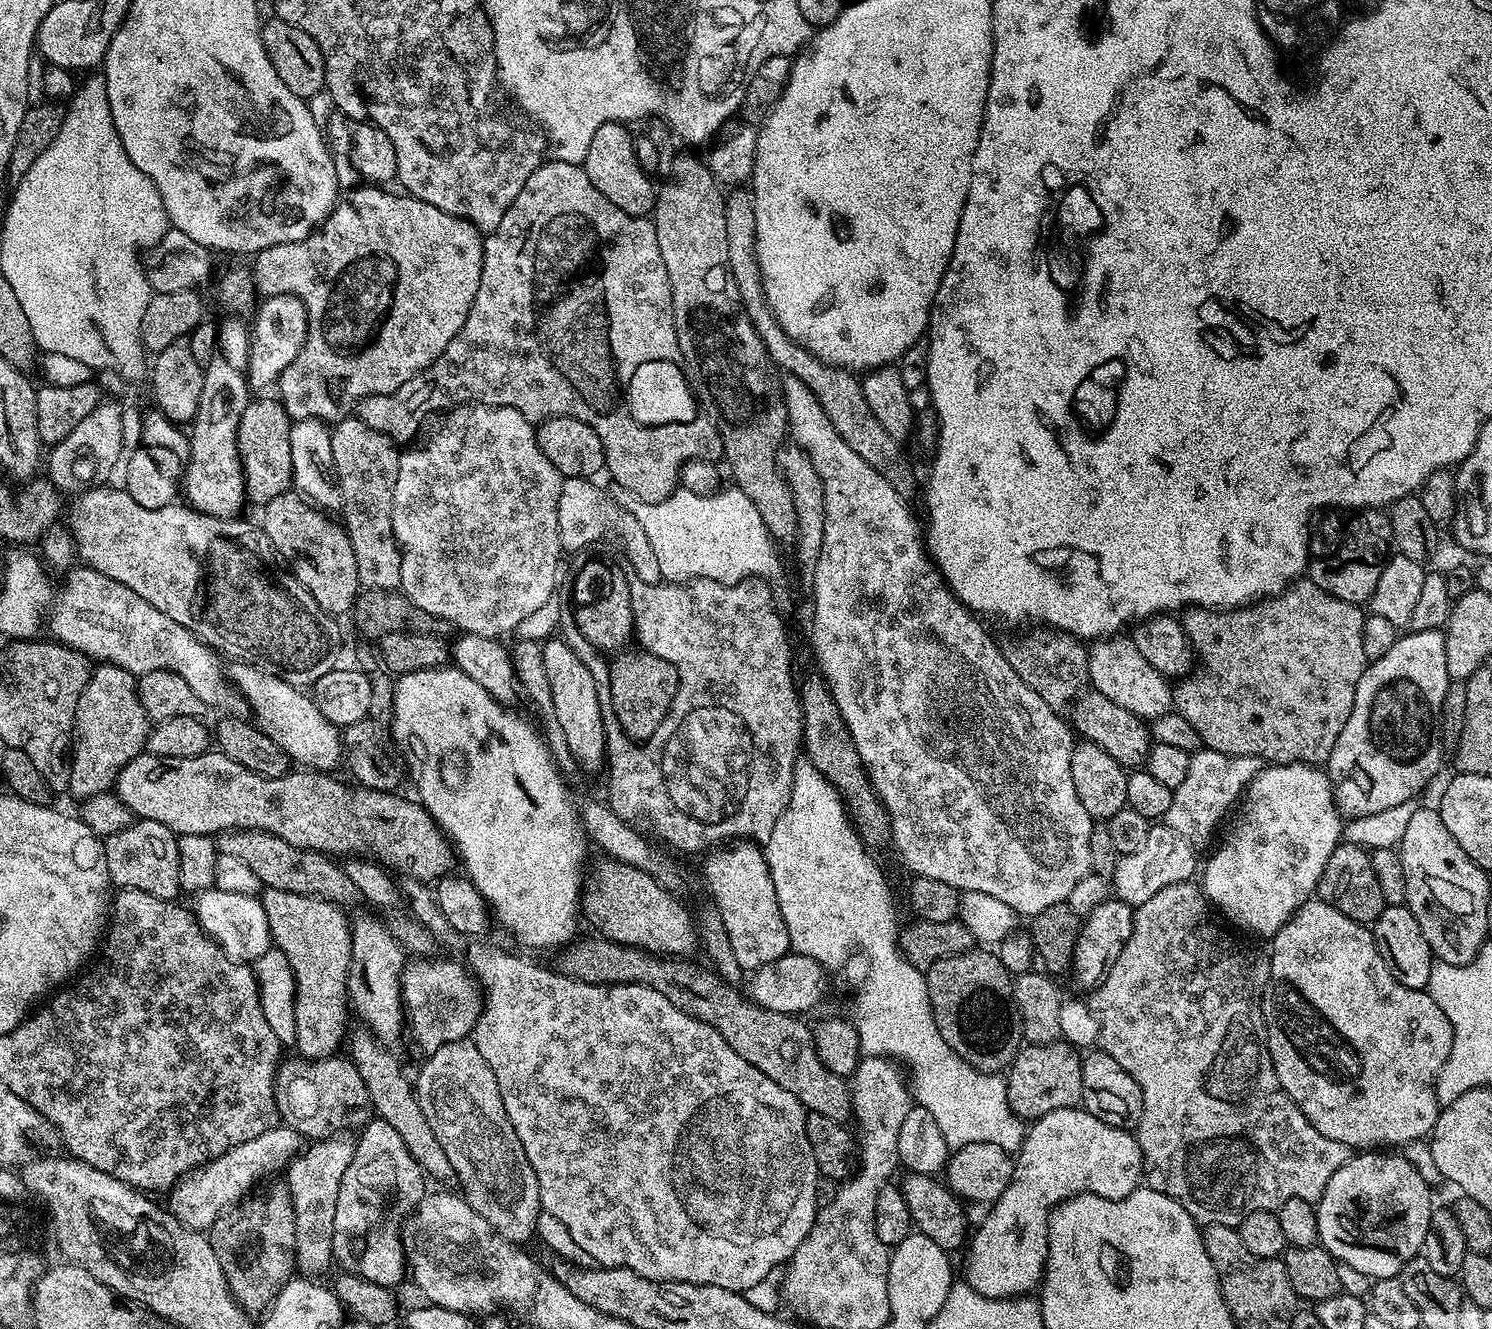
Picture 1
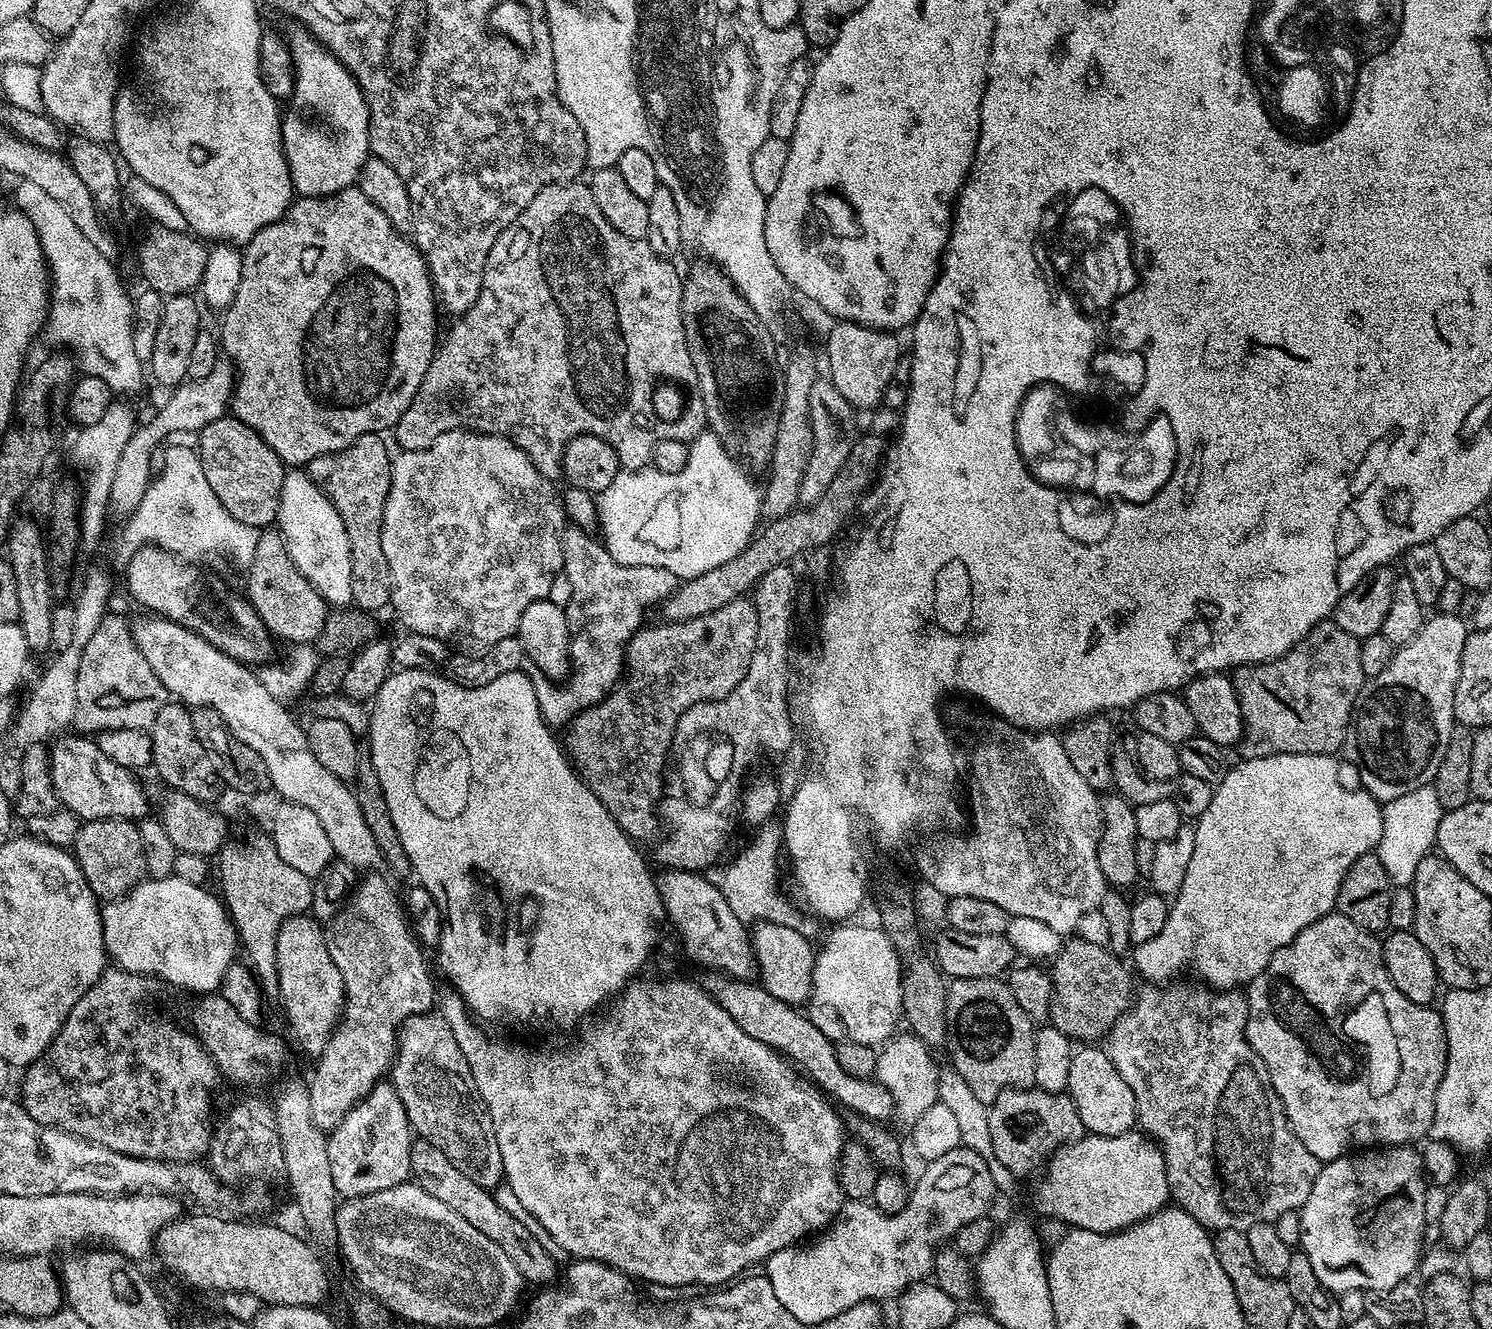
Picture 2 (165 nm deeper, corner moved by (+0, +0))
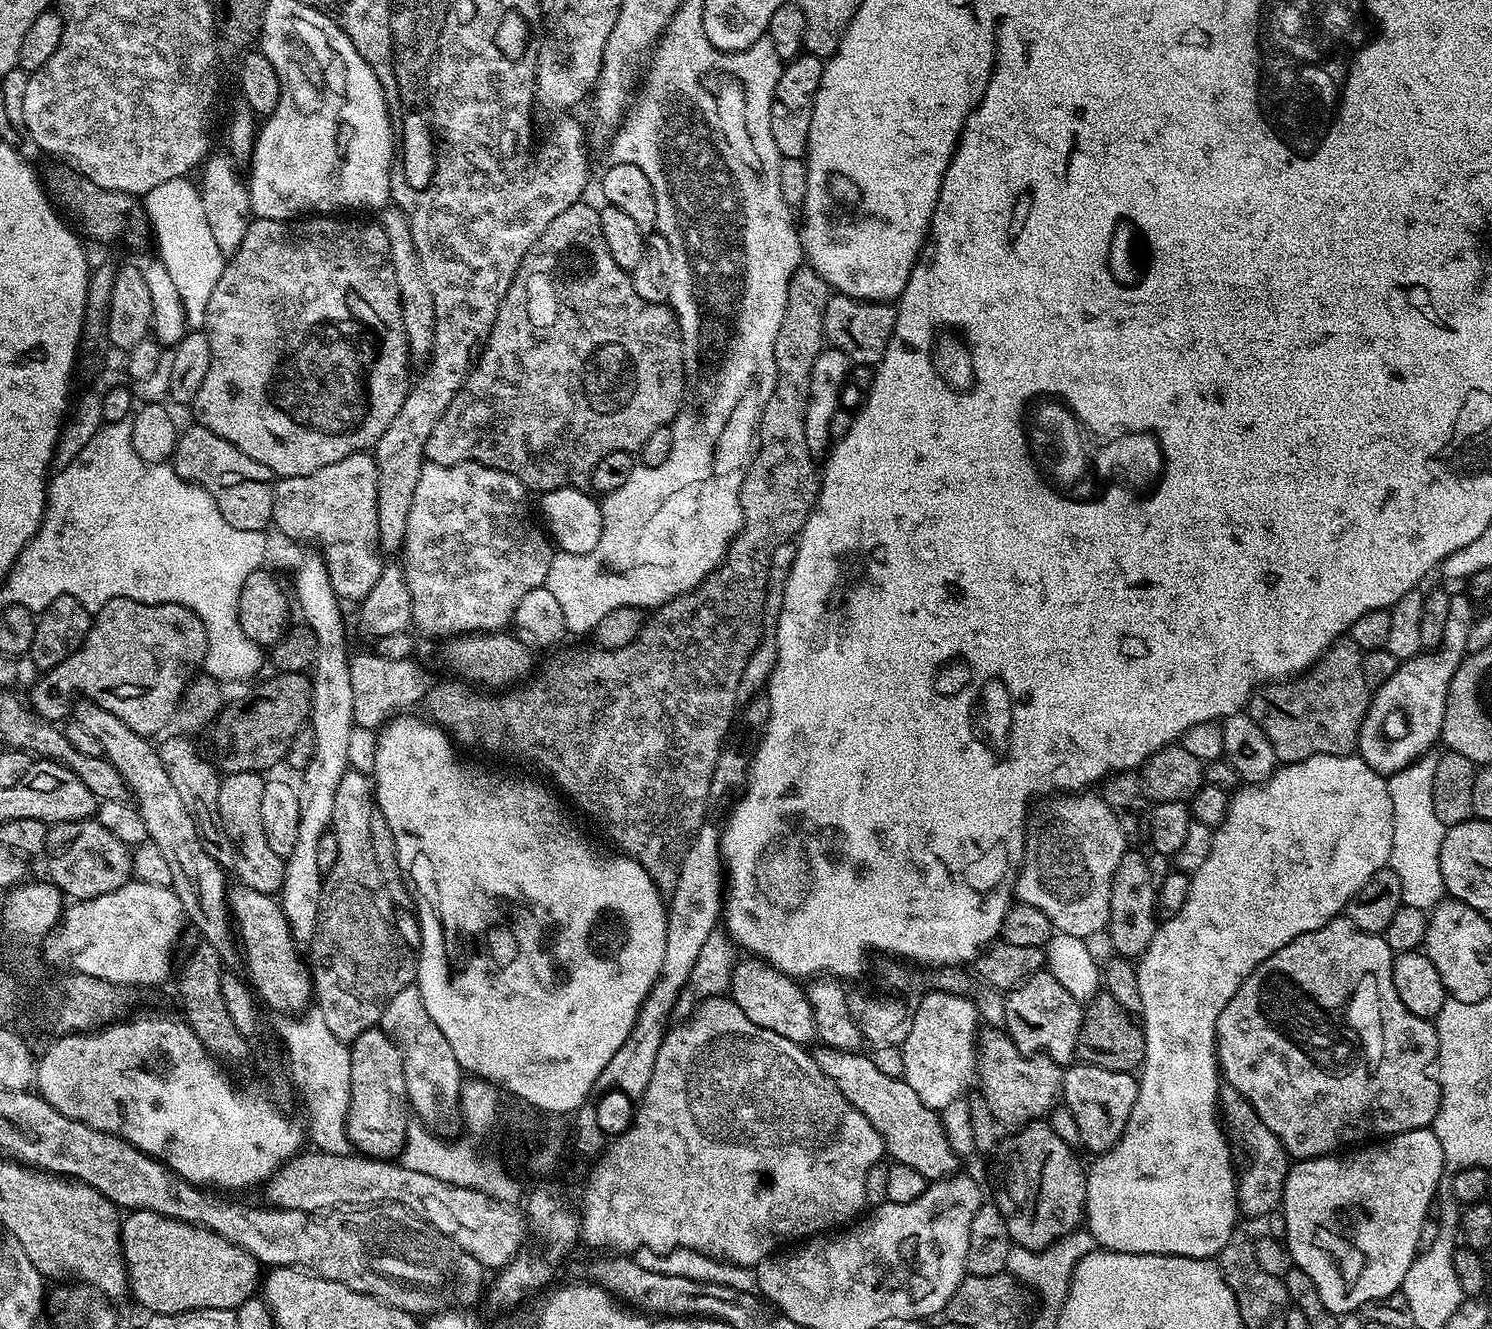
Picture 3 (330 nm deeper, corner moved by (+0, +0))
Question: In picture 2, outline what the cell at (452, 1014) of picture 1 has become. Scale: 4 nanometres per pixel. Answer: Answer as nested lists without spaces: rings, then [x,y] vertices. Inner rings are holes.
[[[376,872],[369,873],[357,883],[347,904],[335,915],[334,926],[328,936],[331,958],[344,982],[345,1006],[342,1013],[347,1017],[334,1029],[326,1050],[317,1059],[314,1082],[309,1083],[312,1120],[321,1130],[328,1132],[336,1129],[353,1105],[370,1092],[378,1079],[389,1073],[395,1063],[400,1025],[412,1016],[431,1011],[434,1006],[432,976],[424,958],[425,951],[418,947],[401,899],[399,902],[391,886],[378,875]]]

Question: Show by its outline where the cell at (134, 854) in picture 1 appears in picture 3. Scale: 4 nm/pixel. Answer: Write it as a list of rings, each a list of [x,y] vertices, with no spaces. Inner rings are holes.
[[[95,818],[51,825],[48,829],[47,856],[47,879],[73,901],[110,894],[133,879],[129,845],[118,842],[118,838],[114,838],[114,834],[110,834],[110,830],[106,830],[106,826],[99,824]]]

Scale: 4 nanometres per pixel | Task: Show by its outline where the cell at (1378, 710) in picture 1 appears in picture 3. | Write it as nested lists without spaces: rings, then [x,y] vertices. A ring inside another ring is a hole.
[[[1452,596],[1450,614],[1446,618],[1446,634],[1439,648],[1421,651],[1413,660],[1397,663],[1394,674],[1381,688],[1371,693],[1356,748],[1358,755],[1385,778],[1402,771],[1420,757],[1429,755],[1433,751],[1432,743],[1440,740],[1448,684],[1468,652],[1470,626],[1474,622],[1473,601],[1465,596]]]

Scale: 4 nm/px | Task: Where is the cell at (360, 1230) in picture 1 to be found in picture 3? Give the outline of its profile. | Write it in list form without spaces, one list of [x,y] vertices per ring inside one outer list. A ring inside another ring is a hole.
[[[378,1026],[366,1030],[350,1044],[349,1112],[345,1129],[351,1147],[373,1160],[392,1160],[403,1153],[408,1142],[410,1112],[406,1107],[402,1054],[398,1046]]]

